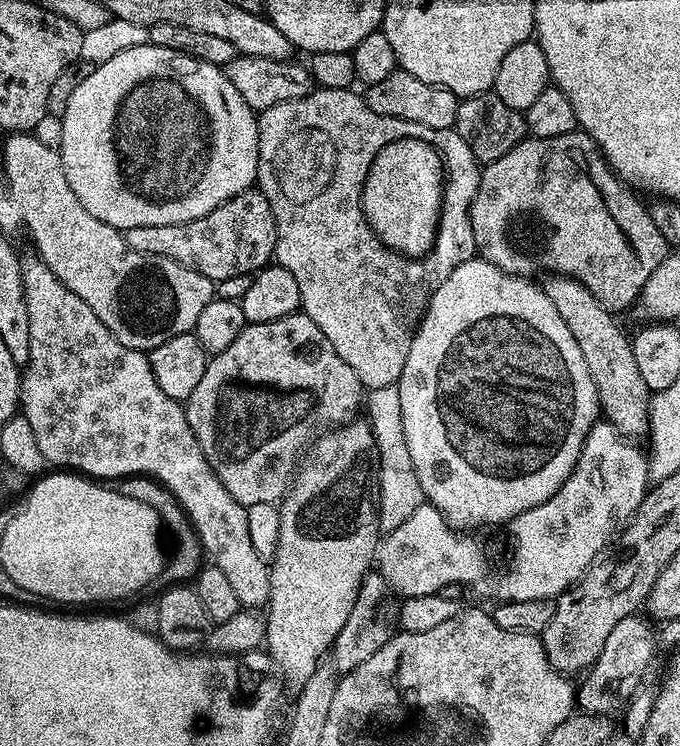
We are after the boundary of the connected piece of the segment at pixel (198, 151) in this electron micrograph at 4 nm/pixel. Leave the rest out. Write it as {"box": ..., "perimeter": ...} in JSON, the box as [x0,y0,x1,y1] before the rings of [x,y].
{"box":[58,43,258,230],"perimeter":[[[147,43],[124,50],[109,61],[95,65],[90,78],[86,78],[86,82],[81,82],[74,89],[74,95],[70,102],[66,102],[62,117],[62,142],[58,151],[62,158],[62,170],[66,170],[66,182],[70,182],[70,190],[74,190],[78,202],[82,202],[82,206],[86,206],[94,218],[121,230],[134,226],[170,226],[202,218],[210,214],[210,210],[222,206],[230,198],[256,184],[258,116],[250,106],[246,106],[242,94],[234,90],[234,85],[230,83],[230,78],[226,78],[221,65],[202,62],[193,56],[183,55],[178,50],[166,50],[162,46]]]}

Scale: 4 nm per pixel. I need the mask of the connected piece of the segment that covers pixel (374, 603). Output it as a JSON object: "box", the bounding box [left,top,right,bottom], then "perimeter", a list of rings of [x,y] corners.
{"box":[330,570,397,674],"perimeter":[[[369,570],[362,578],[362,586],[358,586],[358,598],[354,598],[354,610],[350,610],[350,618],[346,618],[346,626],[342,626],[338,638],[330,649],[331,656],[336,658],[336,660],[334,659],[334,667],[337,673],[343,674],[354,670],[354,666],[362,666],[362,662],[366,662],[366,658],[371,658],[377,650],[382,650],[382,646],[386,646],[386,642],[394,635],[397,624],[397,593],[393,592],[391,586],[386,582],[386,578],[382,578],[380,571]]]}

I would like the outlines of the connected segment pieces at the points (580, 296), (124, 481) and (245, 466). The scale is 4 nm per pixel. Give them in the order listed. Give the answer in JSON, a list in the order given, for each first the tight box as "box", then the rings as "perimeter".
[{"box":[543,275,653,437],"perimeter":[[[549,275],[545,280],[548,281],[543,281],[544,293],[550,302],[554,302],[554,306],[558,306],[558,314],[562,314],[562,322],[566,322],[570,334],[574,334],[578,350],[582,350],[582,359],[586,361],[586,370],[590,370],[590,378],[594,378],[603,419],[626,437],[647,437],[653,393],[649,392],[638,371],[638,361],[634,358],[629,333],[620,329],[616,321],[619,319],[605,310],[596,301],[594,294],[590,294],[590,290],[586,290],[586,286],[573,276]]]},{"box":[110,474,206,590],"perimeter":[[[139,474],[115,477],[110,486],[118,494],[126,494],[126,498],[134,498],[134,502],[146,502],[146,506],[150,506],[150,510],[154,510],[160,515],[163,531],[167,535],[169,532],[173,542],[176,543],[173,548],[170,548],[170,555],[158,577],[158,584],[161,584],[161,589],[167,590],[173,586],[184,586],[195,581],[205,563],[206,553],[200,541],[200,535],[196,532],[196,527],[192,525],[186,510],[178,502],[178,498],[174,498],[171,490],[164,487],[159,480]]]},{"box":[184,310,362,508],"perimeter":[[[297,310],[274,322],[245,323],[238,338],[209,359],[206,374],[202,374],[194,394],[190,394],[184,413],[222,486],[249,508],[258,502],[279,505],[296,474],[300,451],[302,456],[325,430],[349,423],[357,415],[359,404],[361,407],[362,385],[358,374],[338,358],[338,350],[326,342],[326,334],[314,326],[307,314]]]}]

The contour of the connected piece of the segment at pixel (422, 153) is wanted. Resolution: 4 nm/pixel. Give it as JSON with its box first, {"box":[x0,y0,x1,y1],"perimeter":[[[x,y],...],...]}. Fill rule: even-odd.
{"box":[363,139,444,259],"perimeter":[[[398,139],[375,156],[364,179],[363,214],[388,248],[413,259],[427,255],[436,242],[444,194],[444,166],[436,150],[420,139]]]}

